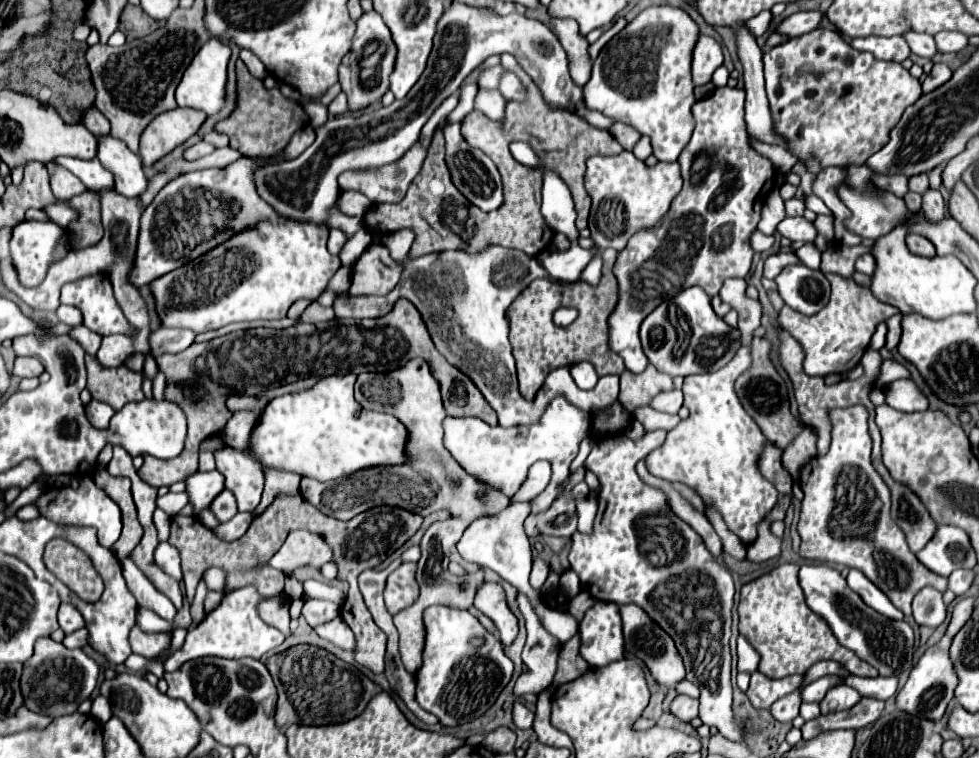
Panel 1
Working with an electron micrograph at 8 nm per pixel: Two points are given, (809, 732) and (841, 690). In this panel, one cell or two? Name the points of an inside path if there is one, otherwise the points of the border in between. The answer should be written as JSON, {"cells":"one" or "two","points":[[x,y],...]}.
{"cells":"two","points":[[821,714],[829,715],[830,713],[840,711],[846,712],[848,709],[855,707],[863,698]]}

